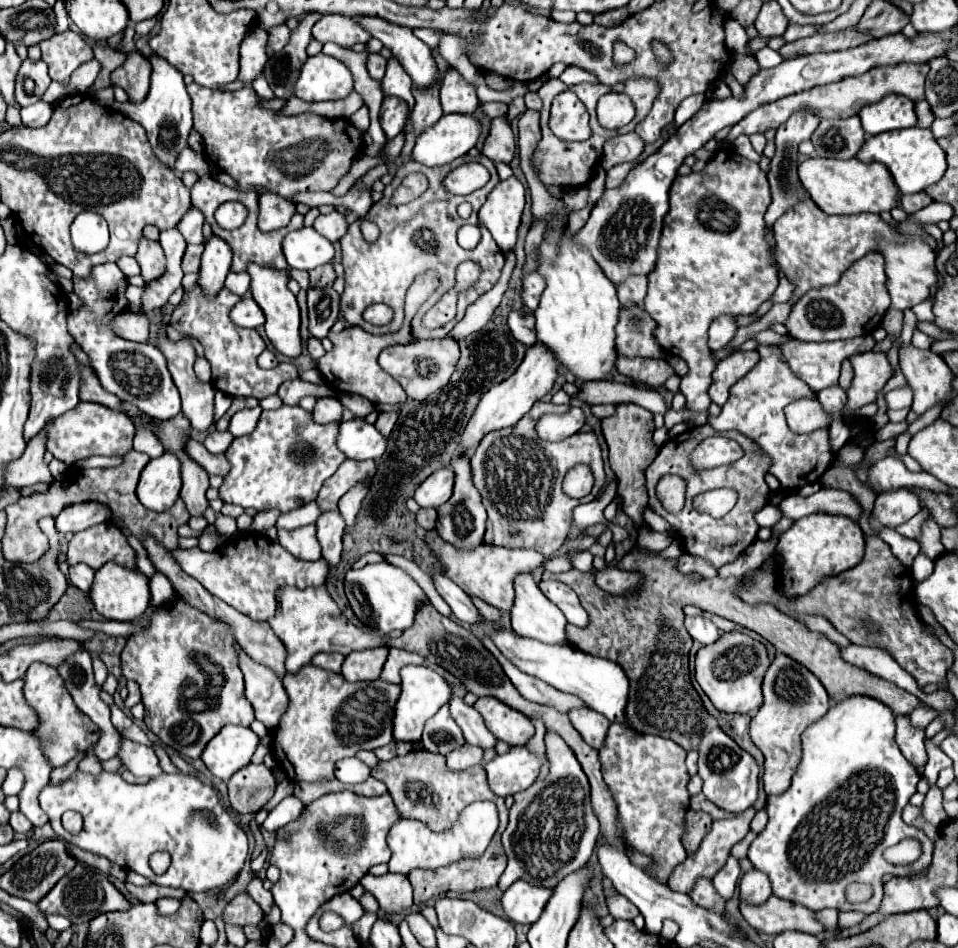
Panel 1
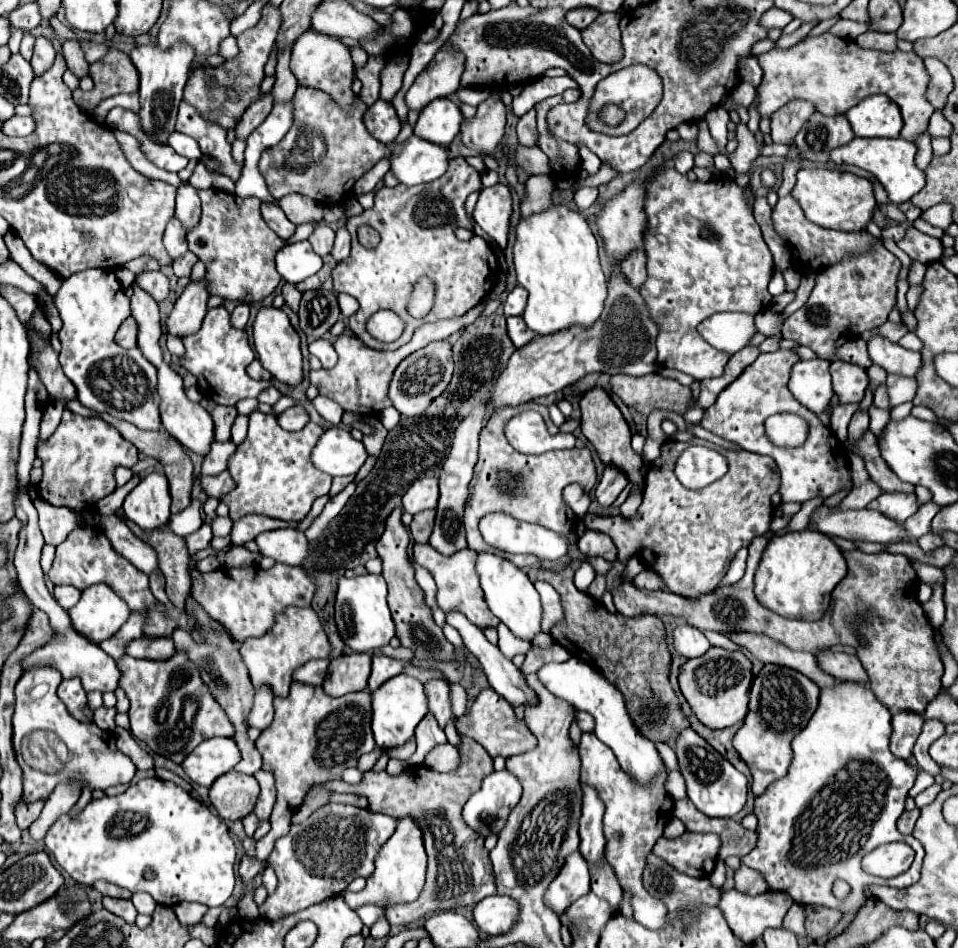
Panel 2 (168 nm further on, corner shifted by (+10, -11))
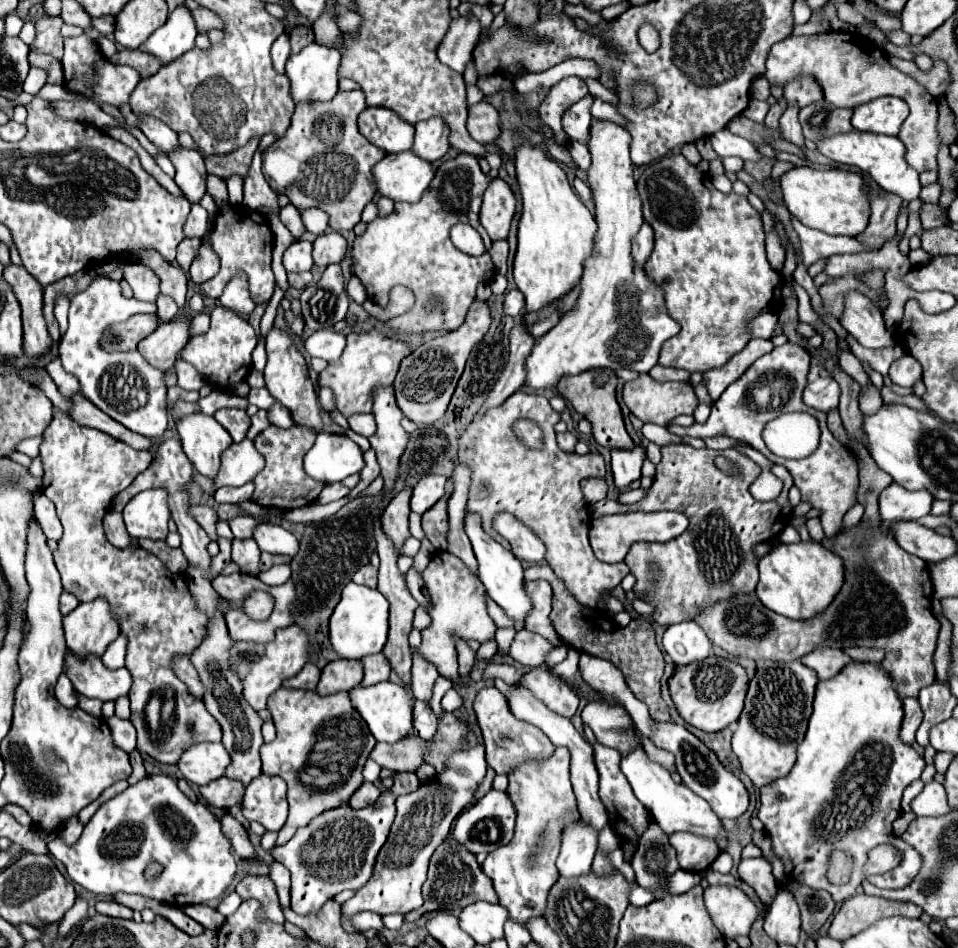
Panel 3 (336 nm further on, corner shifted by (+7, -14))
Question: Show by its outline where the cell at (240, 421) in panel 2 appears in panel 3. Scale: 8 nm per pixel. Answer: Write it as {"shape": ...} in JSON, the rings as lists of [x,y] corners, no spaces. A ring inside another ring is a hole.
{"shape":[[[259,410],[253,418],[251,418],[251,428],[247,432],[247,438],[253,440],[261,430],[265,430],[269,426],[269,418],[267,418],[267,412],[265,410]]]}

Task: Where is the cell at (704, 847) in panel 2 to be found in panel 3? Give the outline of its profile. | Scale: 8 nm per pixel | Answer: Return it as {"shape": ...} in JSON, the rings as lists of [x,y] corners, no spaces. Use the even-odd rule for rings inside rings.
{"shape":[[[677,832],[669,836],[671,846],[677,852],[677,862],[681,870],[699,874],[707,870],[713,860],[719,856],[719,848],[715,840],[707,836],[695,836],[691,832]]]}

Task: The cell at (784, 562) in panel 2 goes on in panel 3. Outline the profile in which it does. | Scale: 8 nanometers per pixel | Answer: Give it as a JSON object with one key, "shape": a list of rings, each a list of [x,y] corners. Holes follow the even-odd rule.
{"shape":[[[795,542],[779,544],[759,560],[759,584],[755,594],[765,608],[783,614],[791,620],[807,620],[821,614],[833,602],[843,586],[845,568],[843,560],[827,550],[821,542]]]}

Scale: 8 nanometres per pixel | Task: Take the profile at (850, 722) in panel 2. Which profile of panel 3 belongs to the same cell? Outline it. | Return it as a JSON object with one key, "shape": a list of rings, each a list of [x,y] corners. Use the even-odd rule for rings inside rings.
{"shape":[[[851,662],[849,668],[843,668],[839,676],[833,676],[831,680],[821,680],[817,684],[815,692],[815,702],[813,702],[813,716],[809,718],[809,728],[803,738],[803,742],[797,748],[797,762],[793,770],[763,786],[761,788],[761,808],[759,808],[759,820],[763,822],[771,844],[773,844],[773,854],[783,862],[783,872],[789,876],[789,870],[795,880],[801,884],[813,888],[813,890],[827,890],[831,892],[835,902],[843,902],[851,896],[855,896],[857,888],[861,886],[863,874],[861,868],[867,860],[867,852],[879,844],[893,844],[901,850],[903,860],[901,864],[887,874],[881,876],[871,876],[871,884],[879,888],[905,888],[913,882],[917,872],[921,870],[923,858],[921,854],[911,848],[905,840],[893,834],[893,822],[901,814],[901,796],[903,790],[919,780],[925,762],[923,758],[907,744],[899,740],[899,728],[901,728],[901,718],[903,718],[903,708],[901,708],[899,696],[895,696],[893,680],[883,672],[881,666],[875,664],[857,664]],[[835,850],[843,850],[847,856],[853,858],[853,870],[851,870],[851,880],[843,886],[833,886],[827,880],[827,868],[829,868],[829,858]]]}

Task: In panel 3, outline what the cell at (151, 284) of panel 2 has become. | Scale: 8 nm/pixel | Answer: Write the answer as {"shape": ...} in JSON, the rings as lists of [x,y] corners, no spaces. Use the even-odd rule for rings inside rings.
{"shape":[[[159,294],[159,298],[157,298],[157,316],[161,318],[161,322],[173,320],[177,316],[177,312],[179,312],[179,308],[177,308],[175,300],[167,294]]]}

